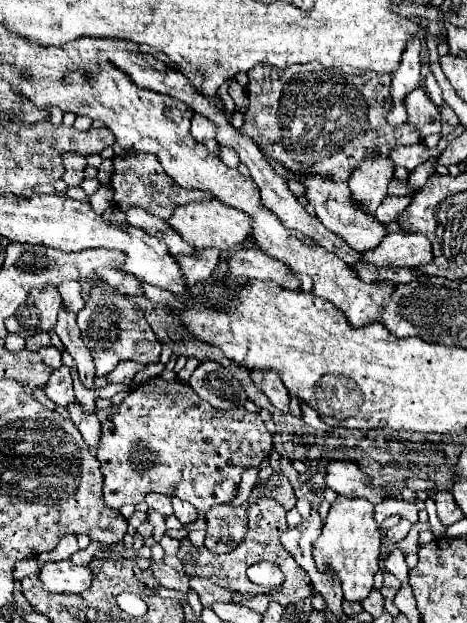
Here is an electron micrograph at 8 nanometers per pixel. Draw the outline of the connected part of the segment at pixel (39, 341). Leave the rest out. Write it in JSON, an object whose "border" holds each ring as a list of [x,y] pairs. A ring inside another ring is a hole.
{"border":[[[38,332],[38,334],[34,334],[34,336],[30,336],[30,338],[26,340],[26,350],[38,350],[38,348],[42,348],[42,346],[50,346],[50,336],[48,336],[48,332]]]}

